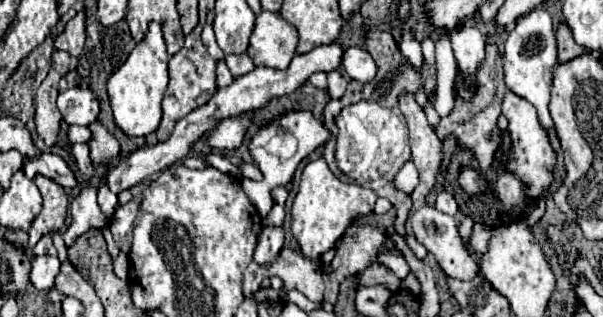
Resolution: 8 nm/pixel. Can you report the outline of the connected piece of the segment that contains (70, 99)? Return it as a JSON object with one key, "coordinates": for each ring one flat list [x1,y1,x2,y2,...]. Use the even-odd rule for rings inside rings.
{"coordinates":[[70,88,58,94,58,110,66,124,88,126,98,116,98,98,90,88]]}

